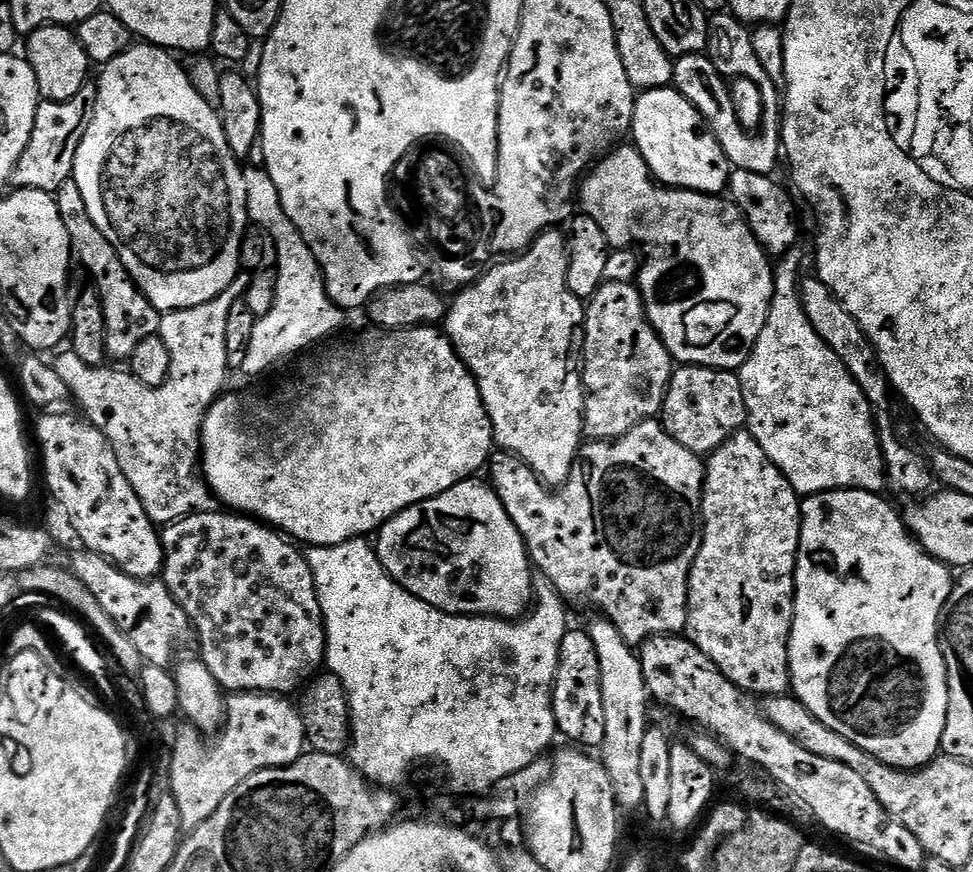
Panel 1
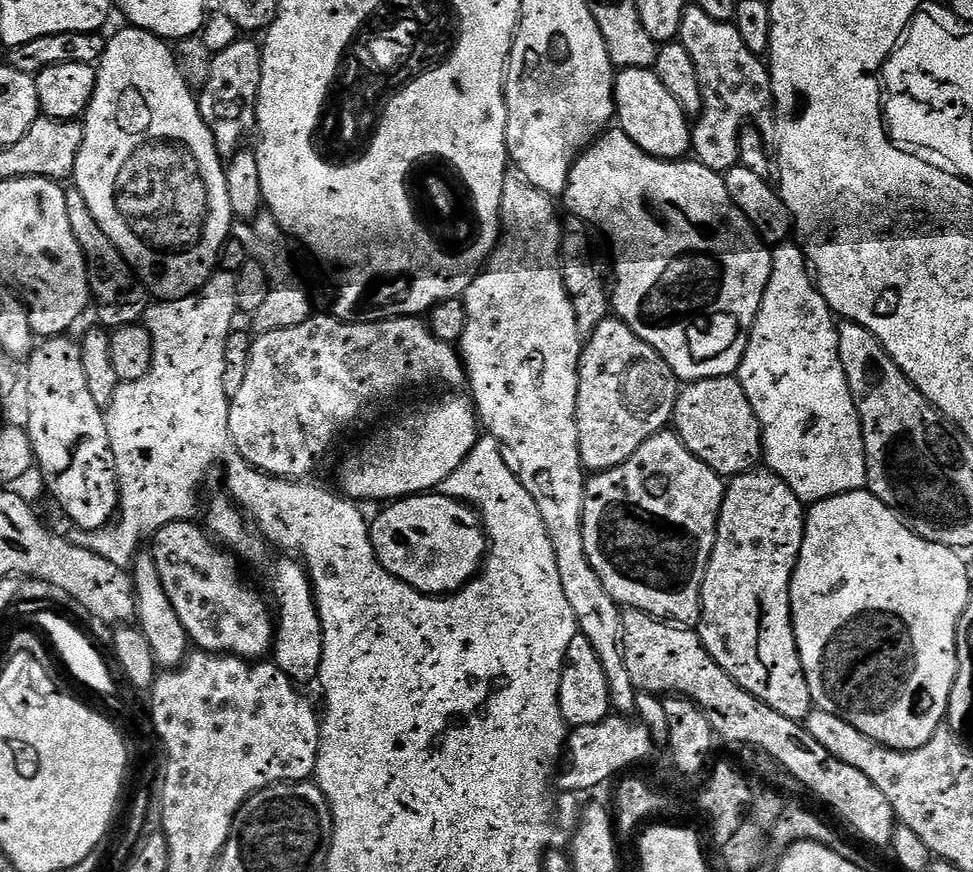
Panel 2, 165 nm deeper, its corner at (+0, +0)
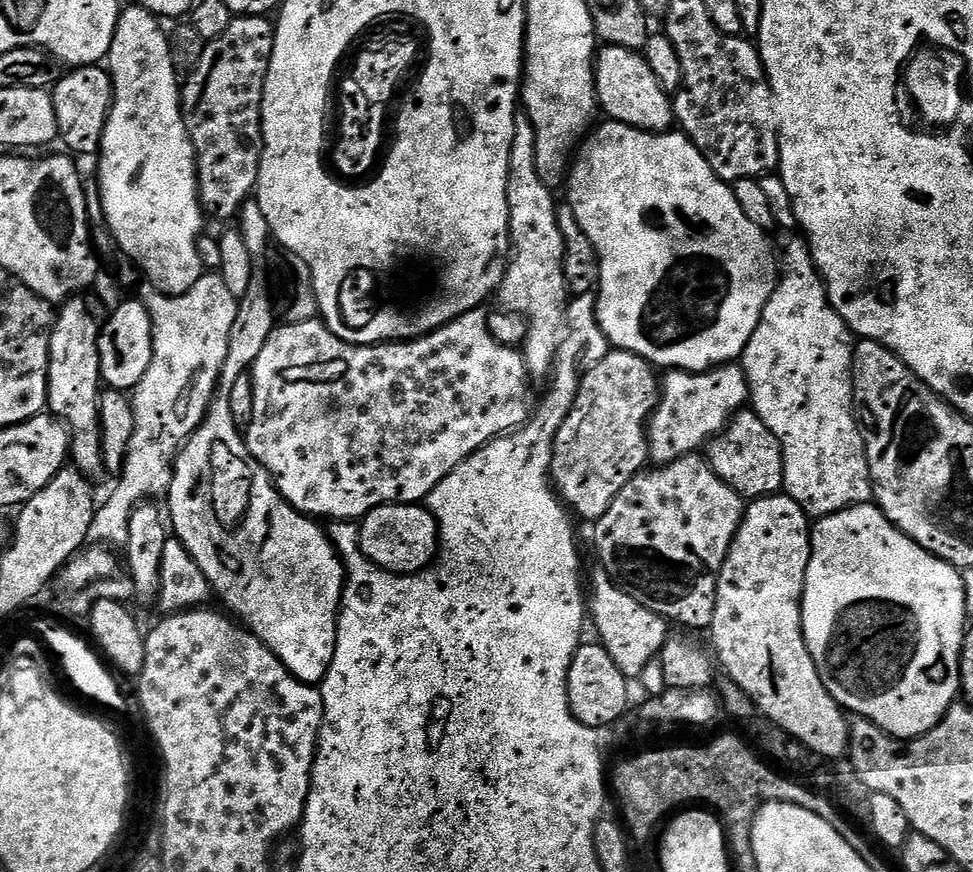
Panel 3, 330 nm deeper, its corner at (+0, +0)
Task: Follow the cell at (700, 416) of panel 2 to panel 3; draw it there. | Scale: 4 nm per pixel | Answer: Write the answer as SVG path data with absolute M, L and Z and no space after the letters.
M741 410L728 421L728 427L712 437L706 448L708 465L745 501L777 495L784 487L784 455L776 435L751 410Z

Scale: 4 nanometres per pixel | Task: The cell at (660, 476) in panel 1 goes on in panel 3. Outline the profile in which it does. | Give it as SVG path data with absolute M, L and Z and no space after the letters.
M699 455L683 456L669 464L649 467L630 478L630 482L618 490L614 502L610 502L610 510L595 521L599 567L619 588L624 588L630 598L642 602L642 606L654 610L654 614L663 616L673 625L711 629L722 562L726 562L726 554L740 529L745 507L744 497L722 482L707 459Z

